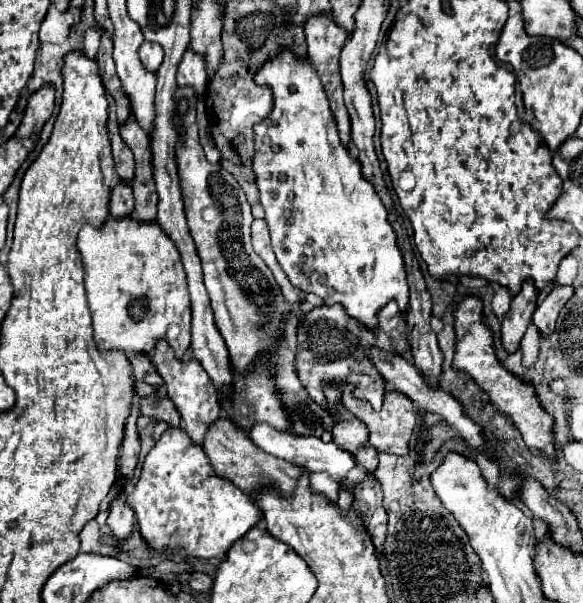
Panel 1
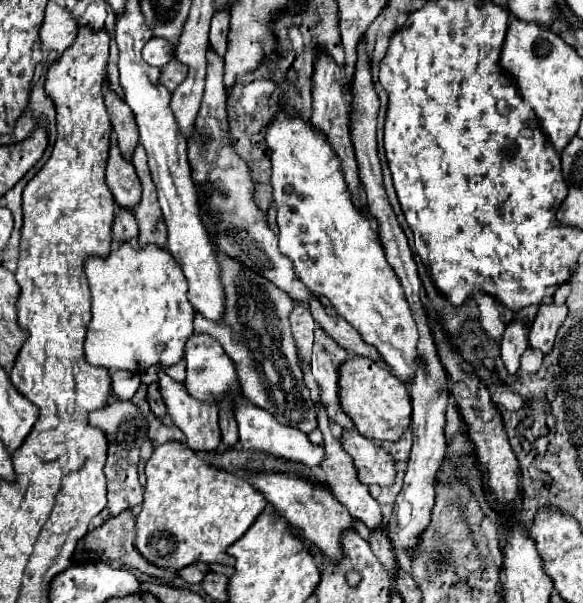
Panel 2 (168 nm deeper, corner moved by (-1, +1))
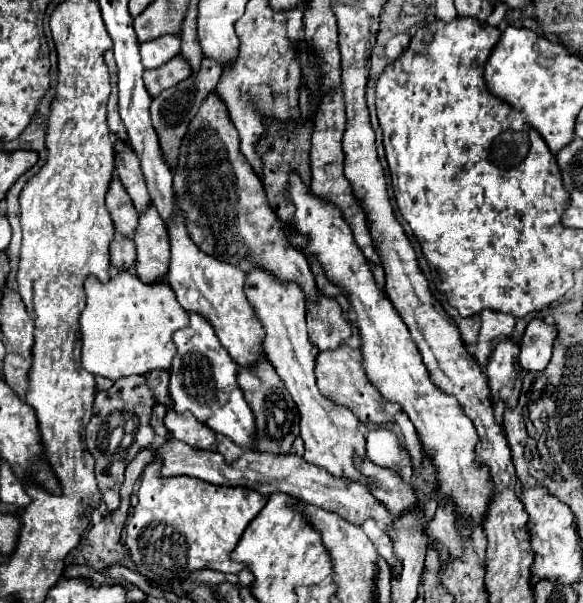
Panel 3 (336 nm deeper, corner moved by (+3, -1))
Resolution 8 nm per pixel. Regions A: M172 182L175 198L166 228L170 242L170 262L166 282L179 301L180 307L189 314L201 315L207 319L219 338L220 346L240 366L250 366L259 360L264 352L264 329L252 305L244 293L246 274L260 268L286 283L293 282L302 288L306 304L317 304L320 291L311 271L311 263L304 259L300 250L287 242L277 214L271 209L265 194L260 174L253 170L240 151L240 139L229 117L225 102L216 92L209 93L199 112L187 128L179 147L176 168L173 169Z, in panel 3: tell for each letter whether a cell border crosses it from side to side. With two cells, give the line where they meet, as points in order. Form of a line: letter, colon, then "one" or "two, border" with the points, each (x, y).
A: two, border (175, 197), (186, 217), (186, 229), (190, 238), (208, 254), (246, 273)

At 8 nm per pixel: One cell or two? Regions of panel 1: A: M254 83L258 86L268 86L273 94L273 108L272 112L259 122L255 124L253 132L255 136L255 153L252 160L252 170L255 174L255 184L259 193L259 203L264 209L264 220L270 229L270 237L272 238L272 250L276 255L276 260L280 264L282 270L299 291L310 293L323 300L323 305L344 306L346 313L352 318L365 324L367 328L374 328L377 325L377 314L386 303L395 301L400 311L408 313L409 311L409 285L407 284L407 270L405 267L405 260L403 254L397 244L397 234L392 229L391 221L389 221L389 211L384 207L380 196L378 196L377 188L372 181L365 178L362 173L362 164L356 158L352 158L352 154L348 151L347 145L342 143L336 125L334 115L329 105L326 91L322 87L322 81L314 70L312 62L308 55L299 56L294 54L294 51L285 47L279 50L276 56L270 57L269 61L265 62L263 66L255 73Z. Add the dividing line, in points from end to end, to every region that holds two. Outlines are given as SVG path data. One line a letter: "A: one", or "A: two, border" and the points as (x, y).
A: one

